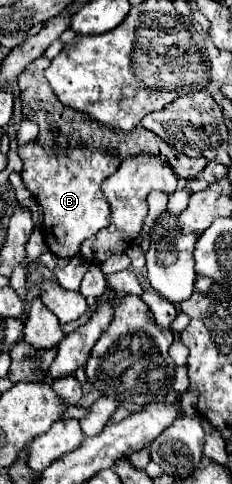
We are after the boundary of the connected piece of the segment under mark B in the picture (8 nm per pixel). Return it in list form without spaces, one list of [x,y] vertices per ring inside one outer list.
[[[36,139],[18,147],[18,155],[24,163],[22,179],[34,199],[42,205],[44,221],[42,233],[50,251],[58,257],[74,257],[80,253],[80,243],[94,237],[108,225],[108,199],[102,193],[102,181],[112,175],[120,161],[112,151],[100,151],[92,147],[60,147],[60,151],[46,151]]]

